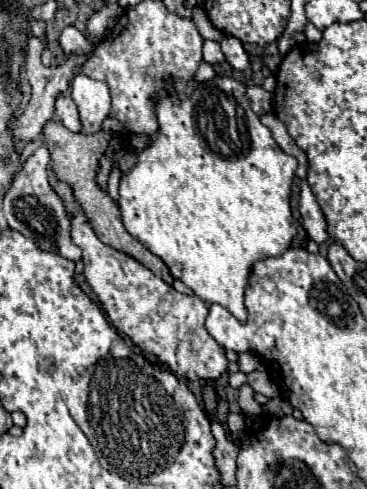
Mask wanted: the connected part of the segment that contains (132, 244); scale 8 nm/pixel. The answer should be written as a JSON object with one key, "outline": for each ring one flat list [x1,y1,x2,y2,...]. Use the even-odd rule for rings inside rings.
{"outline":[[47,121,45,127,43,127,43,141,51,153,51,169,55,171,57,179,65,181,71,185,73,189,73,197,75,201,81,205,85,217,89,219,93,231,97,233,97,237,105,243,105,245,111,245,119,251,125,251,127,255,135,257,137,261,141,261,145,267,149,267,153,273,157,273,159,277,163,277,167,283,171,283,171,275,169,275,169,269,167,265,157,257,153,255,139,239,135,239,133,235,127,233,127,229,123,227,123,221,121,221,121,213,119,213,119,207,115,205,115,201,99,189,99,185,95,183,95,173,99,169,99,157,103,155,103,151,107,149,109,145,109,133,95,133,95,135,85,135,85,133,73,133,69,129,65,129,59,121]]}

